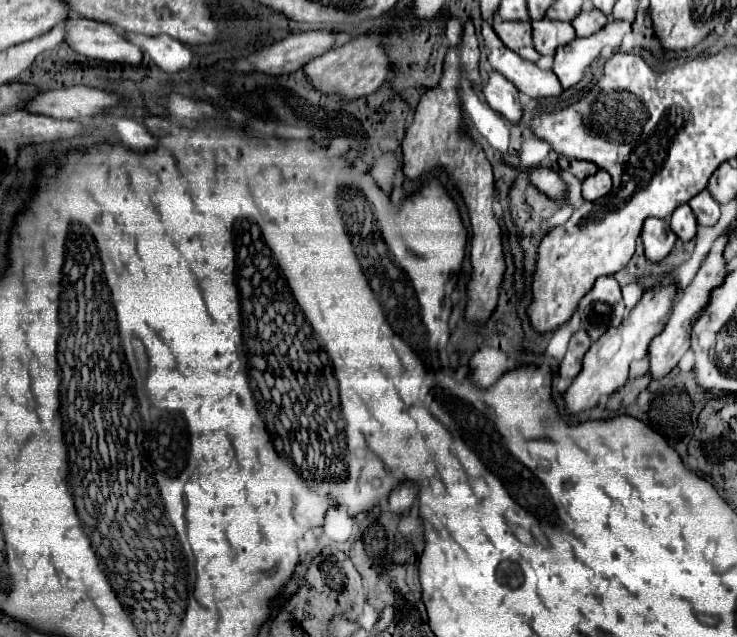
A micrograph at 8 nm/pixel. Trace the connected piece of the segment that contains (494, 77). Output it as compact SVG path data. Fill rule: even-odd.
M489 70L489 80L483 86L483 96L487 104L503 114L507 120L519 120L521 118L521 104L519 104L519 90L503 78L497 70Z

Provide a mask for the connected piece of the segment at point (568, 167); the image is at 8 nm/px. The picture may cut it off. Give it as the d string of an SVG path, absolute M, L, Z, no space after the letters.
M559 156L559 166L561 166L563 172L571 172L579 180L585 180L587 176L591 176L591 174L595 174L599 170L593 162L571 160L571 158L563 158L563 156Z

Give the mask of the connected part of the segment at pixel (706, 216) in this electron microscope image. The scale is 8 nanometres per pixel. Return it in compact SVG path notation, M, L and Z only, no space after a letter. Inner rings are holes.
M703 190L695 198L691 198L689 206L701 226L715 226L717 224L721 212L719 212L719 204L715 202L715 198L711 198L709 190Z

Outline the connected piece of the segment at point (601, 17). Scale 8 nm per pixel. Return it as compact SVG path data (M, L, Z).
M589 8L589 10L581 10L575 18L573 18L573 28L579 36L587 36L587 34L593 34L595 30L603 28L607 24L607 16L601 12L601 10L595 10L595 8Z

